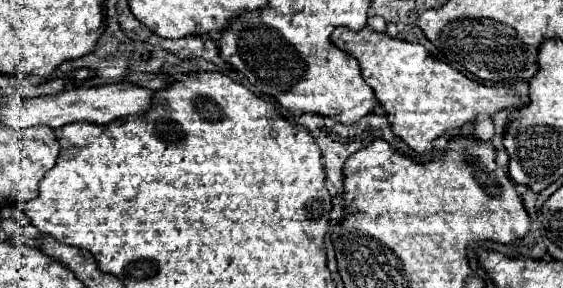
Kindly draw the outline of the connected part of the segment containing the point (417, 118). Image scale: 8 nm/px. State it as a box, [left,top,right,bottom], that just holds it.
[332,28,524,154]

